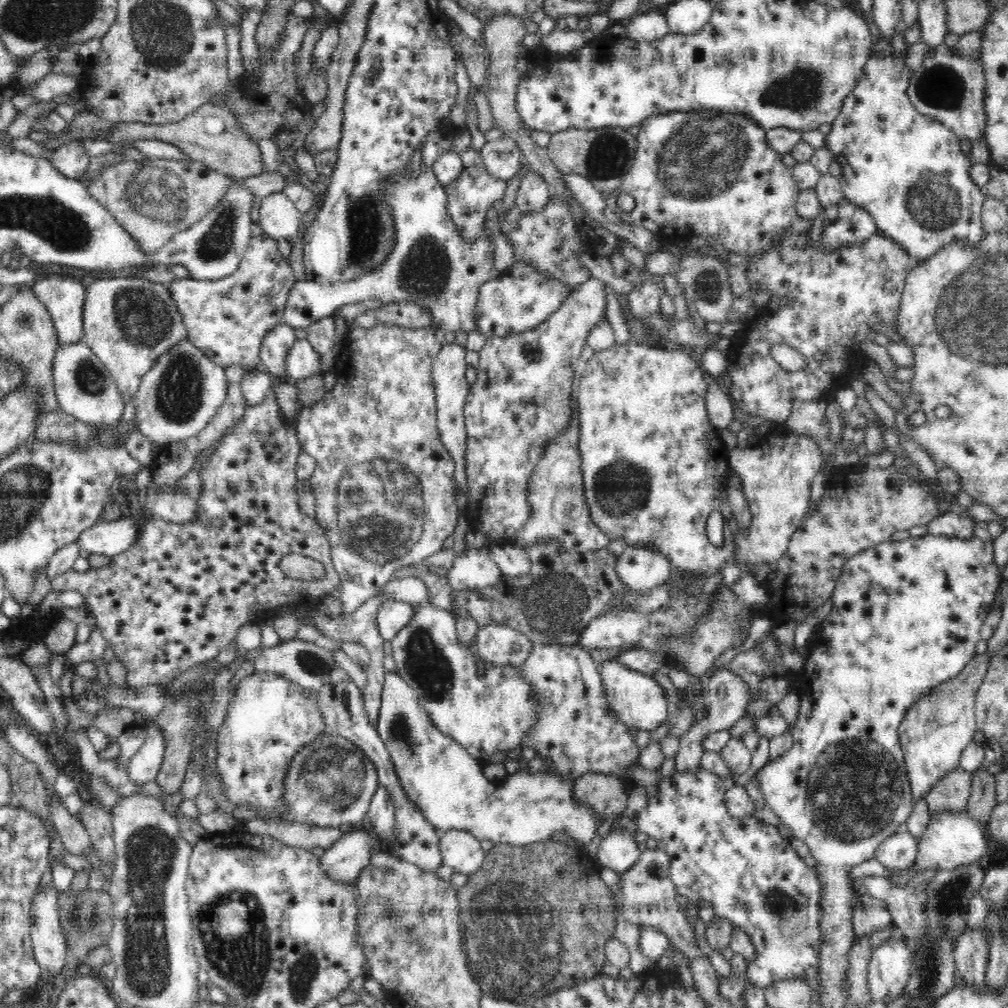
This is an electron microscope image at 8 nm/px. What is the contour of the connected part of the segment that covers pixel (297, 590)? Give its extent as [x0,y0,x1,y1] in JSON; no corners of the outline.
[51,386,340,689]

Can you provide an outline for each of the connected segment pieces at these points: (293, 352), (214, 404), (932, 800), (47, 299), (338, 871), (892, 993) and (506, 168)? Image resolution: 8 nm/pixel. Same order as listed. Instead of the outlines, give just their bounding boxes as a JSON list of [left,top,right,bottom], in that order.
[[286,338,321,381],[133,340,228,450],[927,767,972,816],[30,273,87,346],[320,828,380,883],[868,939,914,1002],[478,135,523,181]]

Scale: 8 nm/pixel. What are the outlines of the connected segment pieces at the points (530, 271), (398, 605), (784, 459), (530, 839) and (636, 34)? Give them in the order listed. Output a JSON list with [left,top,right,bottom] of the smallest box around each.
[[474,258,569,339],[376,600,416,641],[728,433,823,564],[375,672,602,848],[623,8,671,42]]

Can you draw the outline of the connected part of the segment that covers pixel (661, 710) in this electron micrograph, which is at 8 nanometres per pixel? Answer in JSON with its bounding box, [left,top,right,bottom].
[600,660,670,732]

